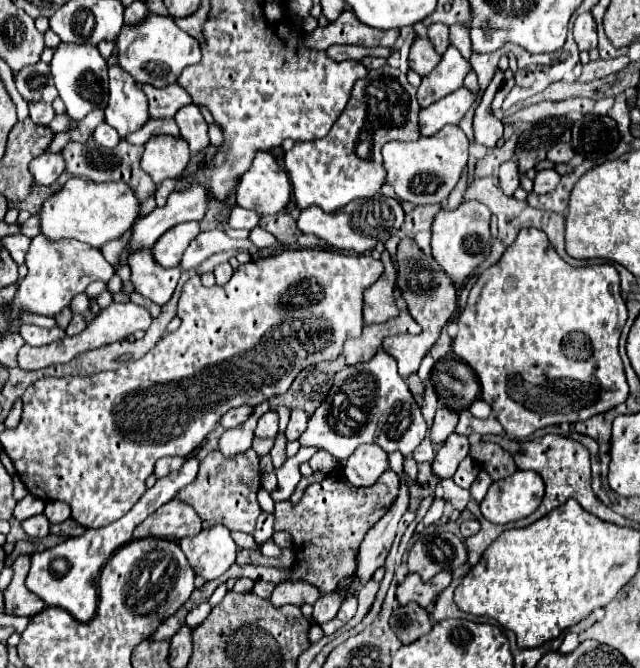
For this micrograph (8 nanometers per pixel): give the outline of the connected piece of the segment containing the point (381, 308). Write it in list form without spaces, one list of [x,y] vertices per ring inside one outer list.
[[[382,252],[382,262],[384,262],[384,274],[370,288],[366,288],[366,294],[364,294],[366,324],[388,322],[390,318],[396,318],[400,314],[394,298],[394,286],[398,278],[394,260],[388,252]]]

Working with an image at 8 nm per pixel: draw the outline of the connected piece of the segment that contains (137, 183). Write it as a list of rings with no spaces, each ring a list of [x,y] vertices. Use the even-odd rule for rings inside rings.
[[[90,136],[86,142],[68,142],[68,146],[62,148],[62,158],[66,162],[66,172],[70,176],[78,176],[78,178],[88,178],[94,182],[114,182],[114,180],[124,180],[130,188],[134,188],[134,192],[138,194],[138,198],[144,202],[150,194],[156,192],[156,184],[152,182],[152,178],[140,168],[140,158],[142,158],[142,150],[144,146],[132,146],[126,140],[120,140],[120,144],[116,148],[104,148],[98,146],[94,142],[94,138]]]

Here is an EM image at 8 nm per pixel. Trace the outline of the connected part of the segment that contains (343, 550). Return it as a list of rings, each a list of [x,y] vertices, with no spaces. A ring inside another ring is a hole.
[[[386,470],[378,482],[370,487],[352,486],[340,472],[330,472],[322,482],[306,488],[300,504],[292,506],[288,500],[278,502],[274,510],[274,530],[286,530],[294,538],[294,572],[292,580],[306,580],[322,594],[330,594],[338,580],[354,574],[358,546],[366,532],[378,522],[394,504],[400,488],[400,478]]]

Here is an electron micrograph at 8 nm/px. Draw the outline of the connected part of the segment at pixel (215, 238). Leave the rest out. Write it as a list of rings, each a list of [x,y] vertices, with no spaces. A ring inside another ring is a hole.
[[[222,230],[200,232],[190,242],[190,246],[186,248],[184,258],[180,262],[180,268],[182,270],[194,270],[198,264],[202,264],[212,254],[224,252],[224,250],[232,250],[232,248],[236,248],[236,250],[248,250],[248,252],[254,252],[256,250],[250,240],[232,240]]]

